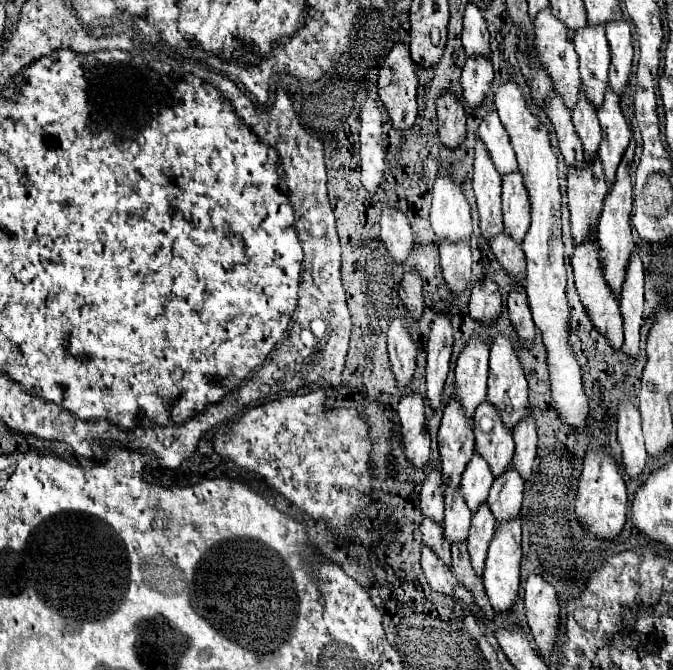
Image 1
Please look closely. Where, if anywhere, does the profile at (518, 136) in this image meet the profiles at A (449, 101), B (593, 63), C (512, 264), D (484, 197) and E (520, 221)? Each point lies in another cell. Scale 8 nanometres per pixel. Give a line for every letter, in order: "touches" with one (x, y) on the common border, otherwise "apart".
A: apart
B: apart
C: touches (525, 262)
D: apart
E: touches (528, 201)

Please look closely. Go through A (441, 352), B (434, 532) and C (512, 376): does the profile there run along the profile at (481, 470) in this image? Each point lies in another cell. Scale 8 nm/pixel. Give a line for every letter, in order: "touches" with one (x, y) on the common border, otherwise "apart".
A: apart
B: apart
C: apart

